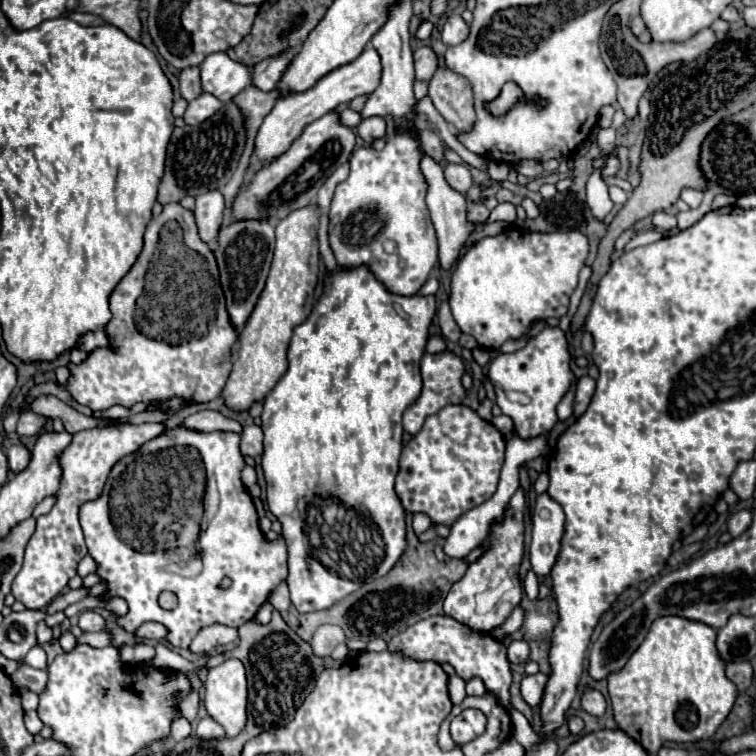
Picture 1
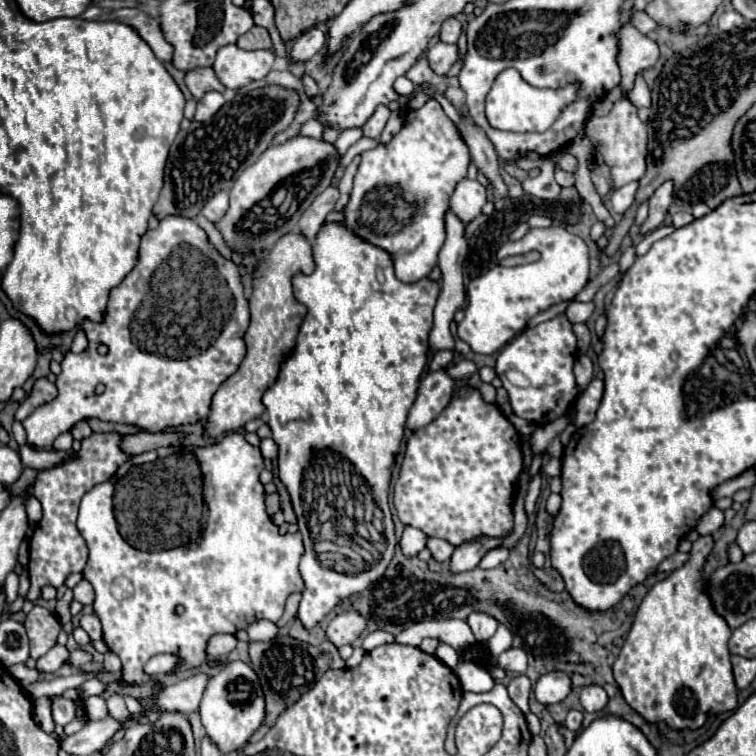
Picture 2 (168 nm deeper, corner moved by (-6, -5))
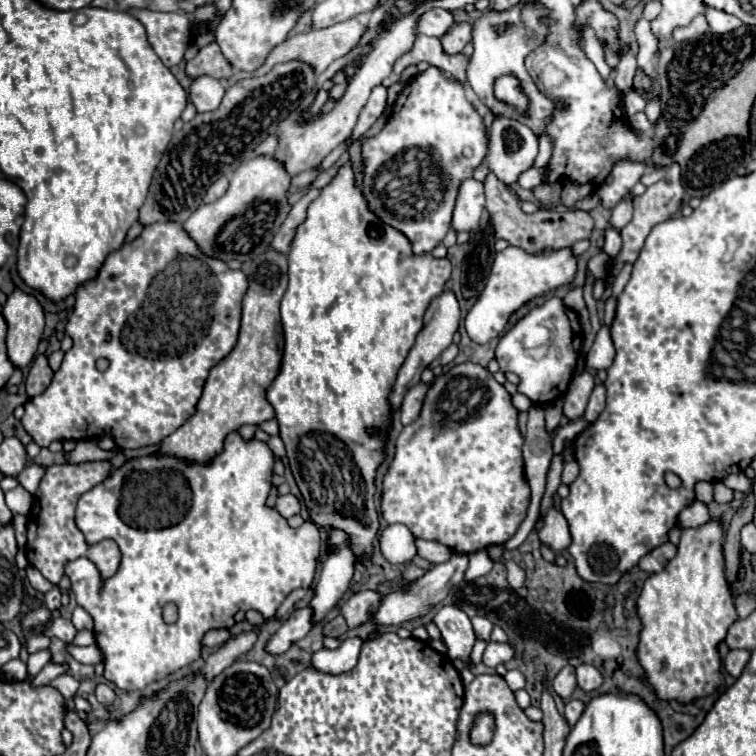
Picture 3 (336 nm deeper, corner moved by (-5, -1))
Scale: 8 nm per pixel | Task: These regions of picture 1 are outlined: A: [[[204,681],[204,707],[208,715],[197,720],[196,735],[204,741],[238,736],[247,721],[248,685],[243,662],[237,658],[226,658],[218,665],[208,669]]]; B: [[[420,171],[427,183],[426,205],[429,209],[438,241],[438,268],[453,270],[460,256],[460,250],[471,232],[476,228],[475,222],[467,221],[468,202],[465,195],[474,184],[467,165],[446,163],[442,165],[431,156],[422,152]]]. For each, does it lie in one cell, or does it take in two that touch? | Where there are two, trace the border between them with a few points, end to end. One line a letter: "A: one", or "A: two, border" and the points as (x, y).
A: two, border (208, 715), (222, 727), (226, 736)
B: two, border (444, 165), (442, 168), (444, 179), (454, 189), (464, 195)

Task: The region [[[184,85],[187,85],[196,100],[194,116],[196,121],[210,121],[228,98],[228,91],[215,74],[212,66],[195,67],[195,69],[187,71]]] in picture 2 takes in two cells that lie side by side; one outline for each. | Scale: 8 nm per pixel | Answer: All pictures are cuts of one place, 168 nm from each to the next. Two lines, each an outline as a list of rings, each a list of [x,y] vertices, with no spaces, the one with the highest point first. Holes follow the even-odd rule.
[[[195,67],[186,72],[184,85],[187,85],[194,100],[199,100],[208,91],[218,91],[227,95],[228,91],[215,74],[213,67]]]
[[[208,91],[201,99],[196,100],[194,120],[200,122],[210,121],[217,111],[223,107],[227,98],[227,95],[221,94],[218,91]]]

